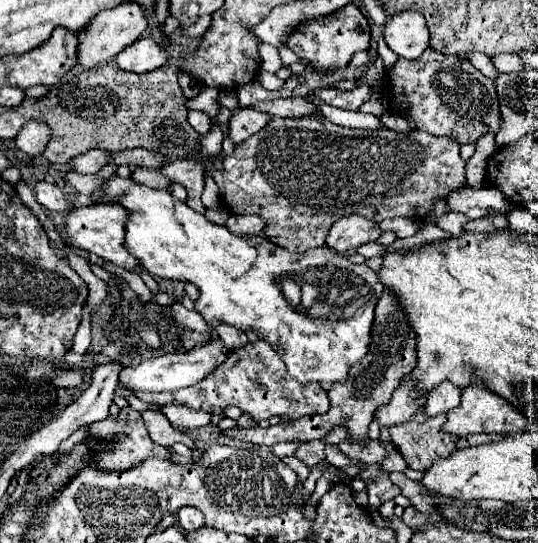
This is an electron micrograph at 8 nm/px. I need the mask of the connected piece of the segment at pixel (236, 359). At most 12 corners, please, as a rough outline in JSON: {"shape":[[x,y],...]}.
{"shape":[[262,338],[202,382],[132,392],[148,404],[238,406],[256,422],[324,414],[328,394],[300,384]]}

